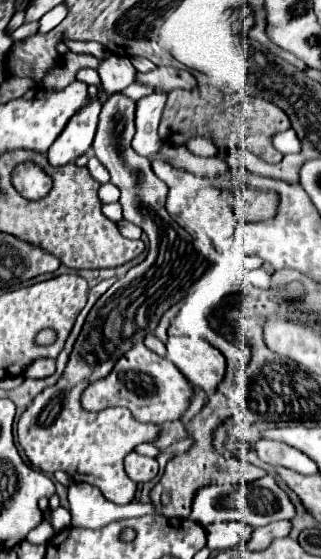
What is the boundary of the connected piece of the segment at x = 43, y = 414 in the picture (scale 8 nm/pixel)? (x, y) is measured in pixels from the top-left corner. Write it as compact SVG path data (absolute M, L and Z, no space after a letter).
M112 94L102 106L92 150L108 168L112 184L122 192L120 204L124 208L124 220L138 224L148 234L148 256L138 266L132 266L124 278L118 278L98 298L70 352L62 376L54 386L44 388L32 400L18 422L18 442L32 466L48 474L64 470L74 482L88 482L100 488L114 504L132 502L136 492L136 482L132 482L124 472L124 456L130 454L136 444L154 440L158 428L134 420L130 410L124 407L109 407L96 414L88 412L80 402L82 392L88 384L108 376L116 360L120 360L120 356L124 356L134 344L142 342L148 334L154 334L164 312L184 300L190 288L212 268L208 252L198 248L198 242L178 226L172 216L168 216L164 208L168 188L152 172L150 160L136 154L130 146L134 138L134 108L134 100L122 94Z

